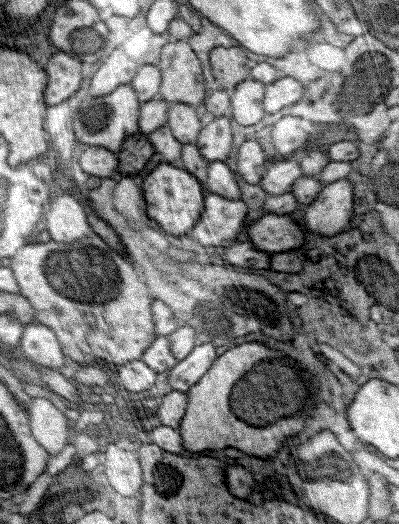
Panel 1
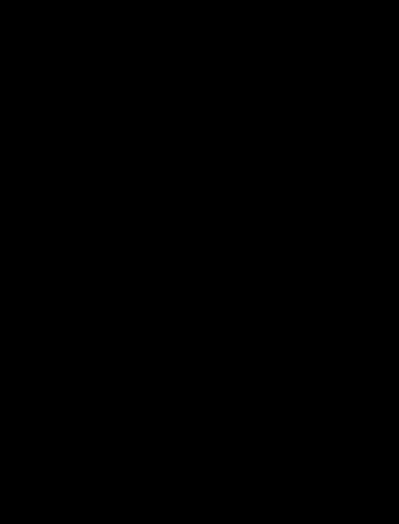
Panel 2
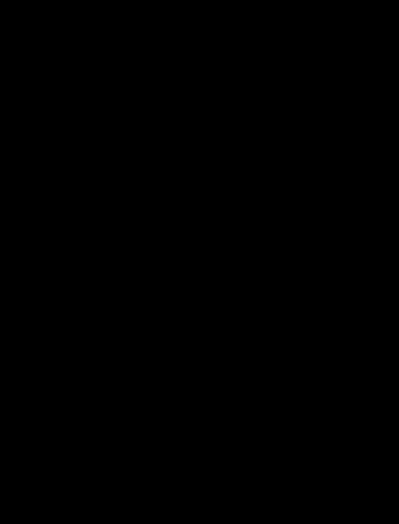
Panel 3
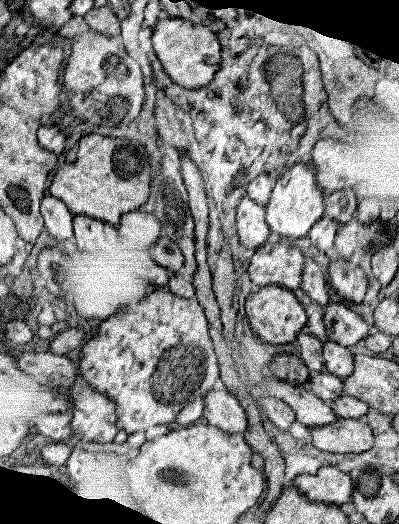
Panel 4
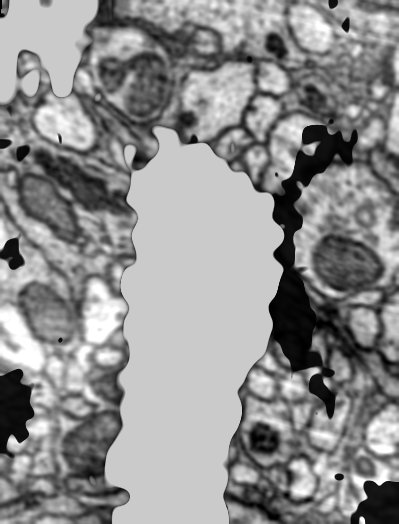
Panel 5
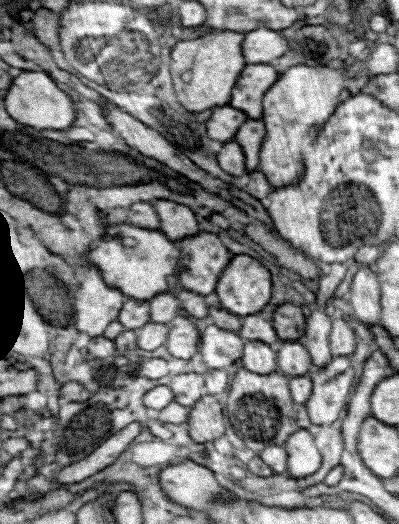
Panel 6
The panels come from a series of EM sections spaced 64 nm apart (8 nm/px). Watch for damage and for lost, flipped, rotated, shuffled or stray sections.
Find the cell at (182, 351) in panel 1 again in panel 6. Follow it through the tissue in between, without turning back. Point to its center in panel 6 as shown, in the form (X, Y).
(231, 159)

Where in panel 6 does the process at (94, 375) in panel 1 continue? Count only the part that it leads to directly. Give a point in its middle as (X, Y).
(382, 60)

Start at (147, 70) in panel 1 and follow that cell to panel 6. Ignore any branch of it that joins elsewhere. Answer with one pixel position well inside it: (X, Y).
(300, 387)

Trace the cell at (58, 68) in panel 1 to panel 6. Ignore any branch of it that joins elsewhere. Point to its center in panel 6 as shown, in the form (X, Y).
(393, 399)

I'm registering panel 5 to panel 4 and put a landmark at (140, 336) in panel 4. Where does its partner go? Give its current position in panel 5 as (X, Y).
(324, 207)

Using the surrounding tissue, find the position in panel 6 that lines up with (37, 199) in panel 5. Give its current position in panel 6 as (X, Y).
(22, 186)

